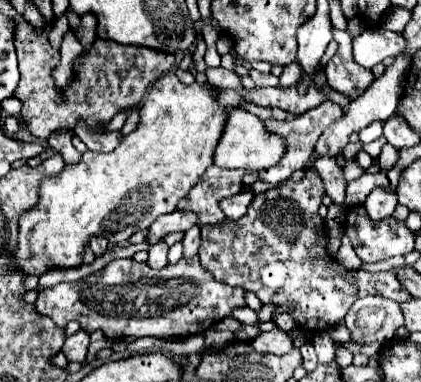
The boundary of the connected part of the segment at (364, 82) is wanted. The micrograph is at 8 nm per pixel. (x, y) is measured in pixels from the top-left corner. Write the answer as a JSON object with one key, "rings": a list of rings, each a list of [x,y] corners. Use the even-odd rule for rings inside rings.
{"rings":[[[334,30],[334,40],[338,42],[338,50],[324,66],[326,80],[334,90],[354,100],[374,82],[374,76],[368,68],[356,66],[352,58],[352,36],[346,30]]]}

